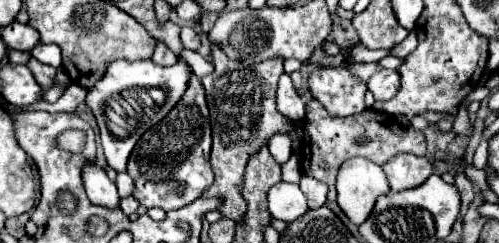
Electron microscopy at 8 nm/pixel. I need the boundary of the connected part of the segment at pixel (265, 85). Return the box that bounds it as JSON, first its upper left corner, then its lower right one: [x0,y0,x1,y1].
[202,44,300,220]

